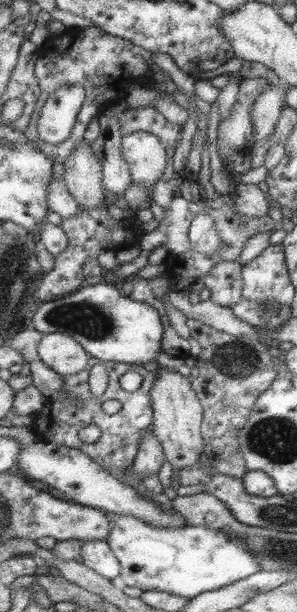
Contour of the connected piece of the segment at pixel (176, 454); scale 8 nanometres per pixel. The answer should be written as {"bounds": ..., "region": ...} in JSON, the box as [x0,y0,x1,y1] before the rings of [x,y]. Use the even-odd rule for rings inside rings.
{"bounds":[148,365,204,470],"region":[[[157,365],[156,380],[152,383],[148,398],[152,408],[152,432],[160,442],[163,457],[173,470],[187,468],[199,461],[204,444],[200,436],[202,406],[192,391],[190,378],[183,377],[175,368]]]}

